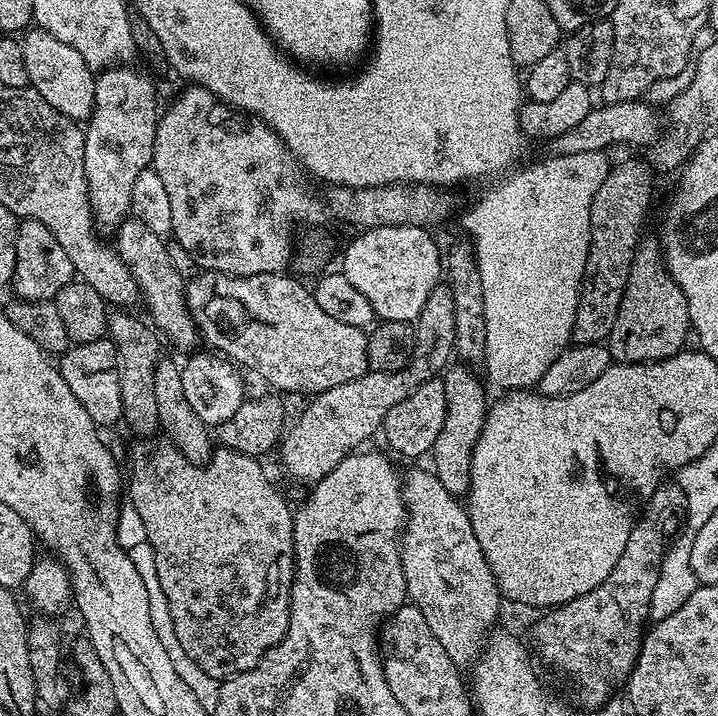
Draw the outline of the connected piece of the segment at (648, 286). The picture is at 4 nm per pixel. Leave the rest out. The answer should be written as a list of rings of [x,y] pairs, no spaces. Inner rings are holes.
[[[637,243],[632,253],[632,265],[628,281],[624,287],[624,297],[618,306],[618,318],[606,341],[608,352],[613,361],[621,364],[650,364],[654,360],[665,360],[685,347],[684,339],[690,336],[692,319],[688,313],[686,294],[676,284],[676,279],[664,267],[663,259],[658,258],[658,248],[652,244]]]

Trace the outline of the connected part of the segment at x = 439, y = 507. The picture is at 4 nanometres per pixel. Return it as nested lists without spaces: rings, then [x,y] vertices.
[[[431,471],[414,473],[403,485],[402,495],[406,501],[408,537],[405,540],[403,537],[399,546],[407,599],[424,611],[424,620],[430,630],[434,630],[434,638],[442,642],[442,650],[450,654],[457,668],[467,669],[477,659],[486,640],[484,634],[500,612],[500,587],[496,585],[496,579],[482,554],[482,548],[478,546],[478,538],[472,529],[467,507],[461,501],[460,504],[456,501],[459,499],[448,492],[446,486],[442,486],[436,475]]]

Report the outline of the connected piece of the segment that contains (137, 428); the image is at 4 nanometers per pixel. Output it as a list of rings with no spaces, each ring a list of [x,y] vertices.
[[[120,312],[117,316],[115,313],[108,321],[107,330],[107,335],[116,343],[116,373],[122,390],[122,424],[136,436],[157,435],[160,427],[158,405],[154,399],[154,370],[156,363],[162,359],[162,352],[160,352],[161,337],[158,335],[157,329],[147,319],[144,320],[139,320],[138,317],[131,316],[128,312]]]

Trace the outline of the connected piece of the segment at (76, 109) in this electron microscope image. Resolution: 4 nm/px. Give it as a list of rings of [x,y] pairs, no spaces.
[[[43,30],[29,31],[28,37],[23,37],[24,45],[24,76],[27,83],[42,94],[46,102],[54,106],[54,109],[68,115],[72,120],[84,122],[92,115],[94,106],[94,94],[96,93],[96,81],[93,69],[74,50],[74,46],[66,46],[66,42],[58,42],[54,34]]]

